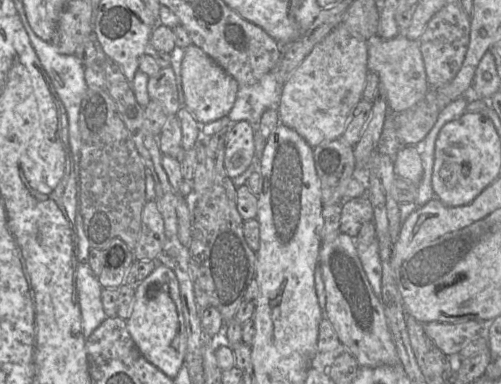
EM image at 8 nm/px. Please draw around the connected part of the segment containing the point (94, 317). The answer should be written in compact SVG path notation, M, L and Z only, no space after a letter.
M83 221L82 227L76 228L76 248L75 248L75 284L76 284L76 300L79 308L79 318L81 322L81 330L86 339L102 324L107 318L101 302L102 286L98 278L92 272L89 265L90 245L86 238Z

